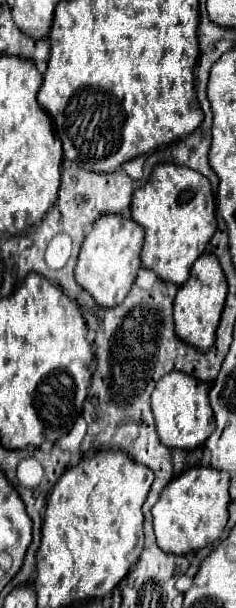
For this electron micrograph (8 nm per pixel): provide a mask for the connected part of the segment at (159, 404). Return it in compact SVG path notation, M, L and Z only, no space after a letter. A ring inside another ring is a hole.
M177 371L165 375L157 383L153 397L151 397L151 407L153 407L153 415L155 415L157 435L165 447L191 451L191 449L197 449L199 445L203 445L205 439L213 433L215 419L213 419L213 411L211 411L207 393L209 393L209 389L205 383L191 379L189 375L181 375Z

